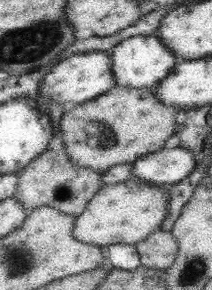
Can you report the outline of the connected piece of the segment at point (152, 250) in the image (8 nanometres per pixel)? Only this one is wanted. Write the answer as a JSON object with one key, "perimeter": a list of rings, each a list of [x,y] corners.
{"perimeter":[[[161,229],[149,234],[143,241],[135,244],[135,247],[140,257],[140,265],[157,270],[171,266],[179,249],[172,232]]]}

